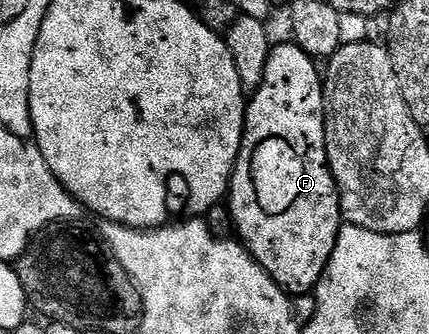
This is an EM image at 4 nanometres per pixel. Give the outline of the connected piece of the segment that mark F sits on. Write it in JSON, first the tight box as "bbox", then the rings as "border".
{"bbox":[228,44,344,295],"border":[[[296,44],[290,46],[275,45],[268,56],[268,62],[264,68],[264,80],[258,91],[249,99],[246,107],[246,127],[242,133],[242,143],[238,159],[234,165],[234,174],[230,177],[230,189],[228,191],[228,205],[230,207],[230,221],[237,237],[243,246],[250,252],[250,256],[259,262],[264,272],[272,279],[280,289],[285,290],[287,295],[309,295],[322,278],[324,268],[332,256],[332,248],[338,239],[338,231],[344,225],[342,209],[340,208],[340,196],[338,185],[330,171],[330,165],[326,159],[326,105],[322,95],[323,75],[316,67],[315,59],[306,55]]]}

